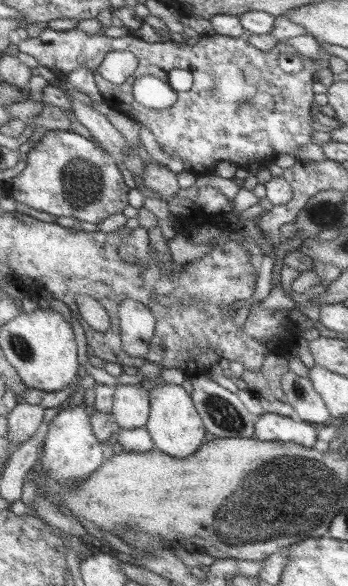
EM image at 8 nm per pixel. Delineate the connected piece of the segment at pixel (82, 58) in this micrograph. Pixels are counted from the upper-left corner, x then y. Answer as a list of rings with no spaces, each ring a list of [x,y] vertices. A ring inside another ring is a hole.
[[[47,28],[40,36],[27,38],[24,41],[18,40],[17,43],[22,53],[34,57],[40,65],[50,69],[53,73],[60,72],[60,74],[70,75],[77,69],[90,69],[107,105],[132,117],[140,128],[148,129],[162,150],[166,154],[177,156],[184,165],[184,171],[191,172],[195,176],[200,170],[212,168],[219,162],[232,162],[239,167],[246,167],[248,164],[265,167],[278,154],[290,154],[296,157],[302,147],[311,144],[310,139],[314,130],[311,124],[313,115],[310,111],[315,94],[312,91],[312,84],[314,84],[312,77],[315,72],[329,68],[331,57],[324,48],[320,47],[320,56],[316,60],[300,55],[299,58],[304,68],[296,74],[286,74],[278,64],[278,57],[281,53],[294,54],[293,49],[286,42],[279,42],[272,50],[261,52],[244,37],[229,38],[219,35],[202,37],[198,40],[198,44],[188,46],[185,43],[174,43],[172,40],[149,44],[131,33],[122,38],[109,38],[104,34],[86,34],[78,28],[66,32],[56,32],[56,30]],[[120,49],[134,54],[138,60],[137,70],[122,84],[112,84],[98,74],[98,67],[104,61],[106,54]],[[175,69],[192,72],[193,83],[187,91],[177,92],[177,101],[171,108],[150,110],[140,106],[139,102],[134,100],[132,87],[136,79],[150,75],[168,81],[168,73]]]

